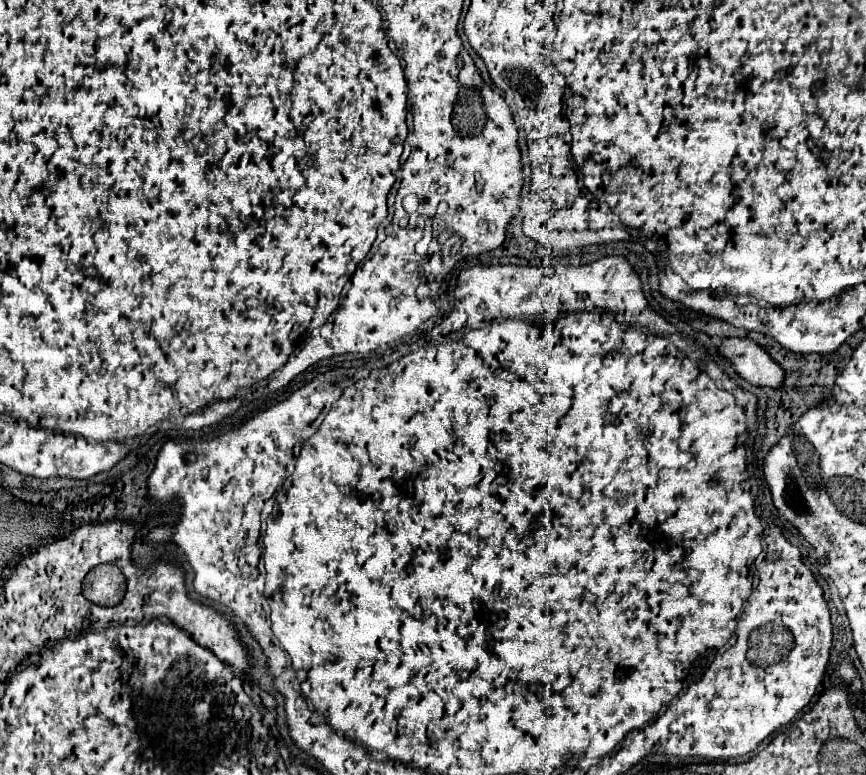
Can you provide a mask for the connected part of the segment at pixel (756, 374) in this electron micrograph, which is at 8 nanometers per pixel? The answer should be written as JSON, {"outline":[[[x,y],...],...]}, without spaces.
{"outline":[[[724,338],[716,346],[718,354],[728,358],[736,374],[750,384],[778,388],[784,382],[784,370],[748,338]]]}

